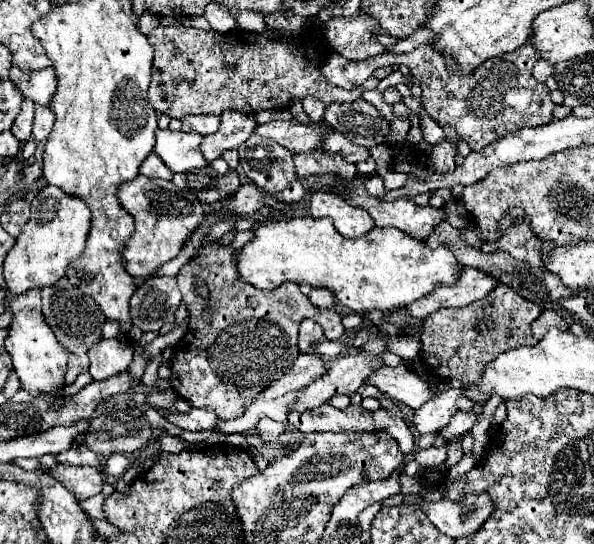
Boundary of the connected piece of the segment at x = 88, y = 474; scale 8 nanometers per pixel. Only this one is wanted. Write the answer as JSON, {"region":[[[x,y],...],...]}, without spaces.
{"region":[[[56,465],[46,473],[50,473],[54,479],[60,479],[60,483],[64,483],[64,487],[68,487],[68,491],[72,491],[78,501],[86,501],[88,497],[98,495],[104,487],[102,471],[94,467]]]}

